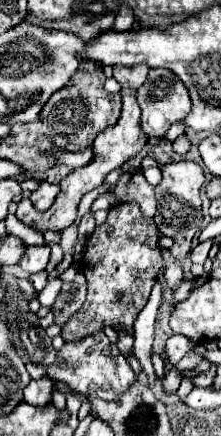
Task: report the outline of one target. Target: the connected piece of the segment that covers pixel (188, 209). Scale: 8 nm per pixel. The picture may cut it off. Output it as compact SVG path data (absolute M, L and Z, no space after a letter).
M171 161L161 167L163 179L155 187L155 197L157 197L157 213L155 213L155 223L163 235L175 237L175 245L169 249L173 259L185 259L191 251L191 239L195 237L197 231L201 231L203 223L203 213L201 213L201 187L205 183L205 173L201 165L193 161Z

